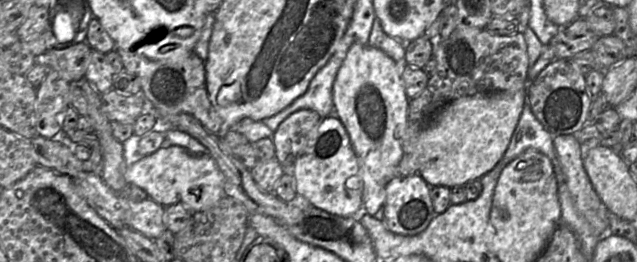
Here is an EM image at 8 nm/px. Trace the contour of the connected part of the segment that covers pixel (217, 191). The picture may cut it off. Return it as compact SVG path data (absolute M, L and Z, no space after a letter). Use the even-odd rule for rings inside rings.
M176 145L168 148L161 147L129 165L125 172L125 179L128 185L143 189L148 194L148 198L163 207L182 204L193 213L216 206L226 196L224 176L215 160L207 152L195 154Z

